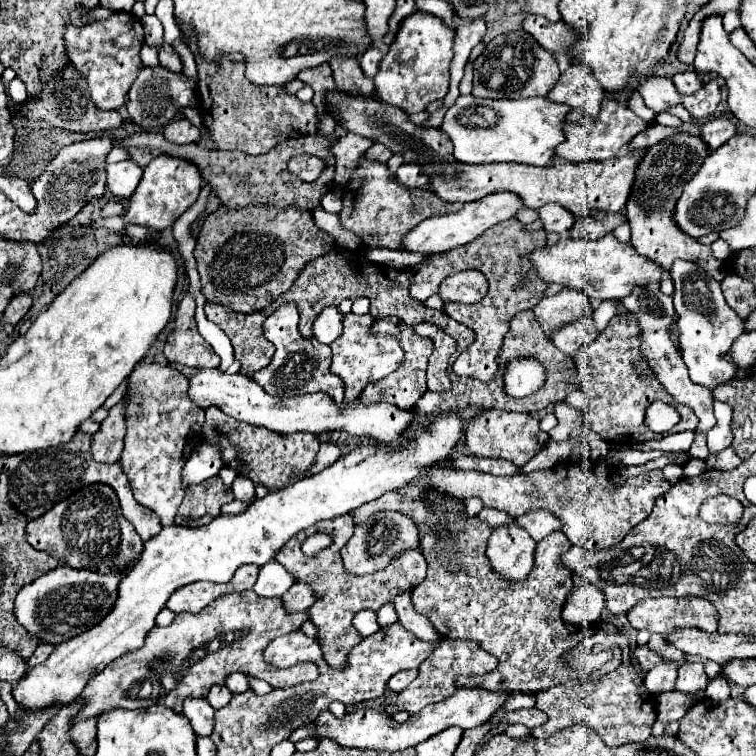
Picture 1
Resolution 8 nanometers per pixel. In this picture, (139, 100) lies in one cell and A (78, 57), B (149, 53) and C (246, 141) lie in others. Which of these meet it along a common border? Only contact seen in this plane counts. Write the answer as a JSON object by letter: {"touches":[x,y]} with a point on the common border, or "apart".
{"A":{"touches":[132,84]},"B":{"touches":[151,66]},"C":{"touches":[197,94]}}

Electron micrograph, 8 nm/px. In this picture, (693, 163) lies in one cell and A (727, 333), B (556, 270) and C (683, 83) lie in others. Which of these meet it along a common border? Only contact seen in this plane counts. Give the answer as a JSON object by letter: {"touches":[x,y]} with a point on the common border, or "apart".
{"A":{"touches":[688,260]},"B":{"touches":[647,257]},"C":"apart"}

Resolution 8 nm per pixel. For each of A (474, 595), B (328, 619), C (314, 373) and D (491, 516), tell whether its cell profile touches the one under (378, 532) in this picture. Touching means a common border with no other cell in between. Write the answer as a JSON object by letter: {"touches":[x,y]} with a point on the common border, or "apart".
{"A":{"touches":[398,512]},"B":{"touches":[371,572]},"C":"apart","D":"apart"}

